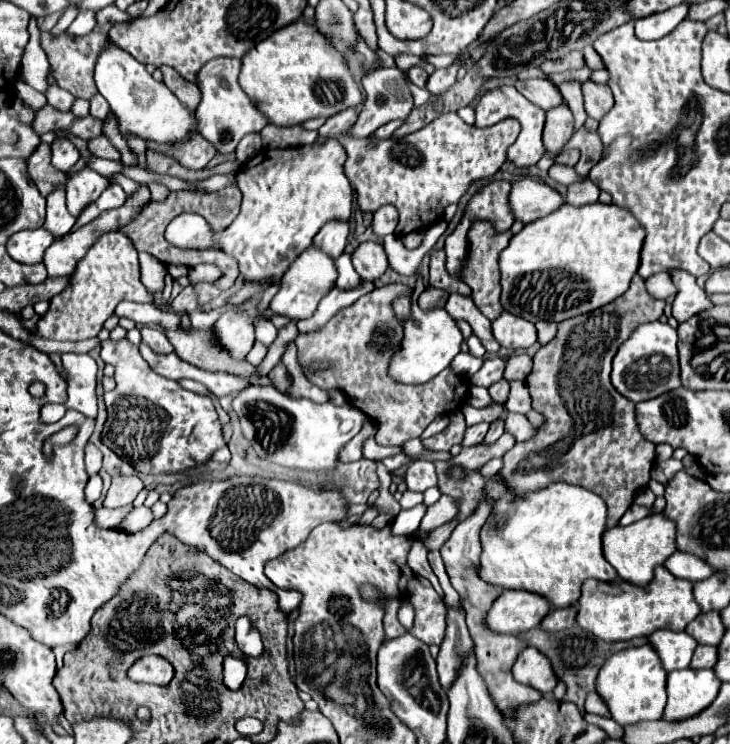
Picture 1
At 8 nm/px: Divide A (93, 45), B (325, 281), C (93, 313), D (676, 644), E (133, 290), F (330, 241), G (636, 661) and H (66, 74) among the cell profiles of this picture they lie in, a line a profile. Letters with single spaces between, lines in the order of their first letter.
A H
B
C E
D
F
G

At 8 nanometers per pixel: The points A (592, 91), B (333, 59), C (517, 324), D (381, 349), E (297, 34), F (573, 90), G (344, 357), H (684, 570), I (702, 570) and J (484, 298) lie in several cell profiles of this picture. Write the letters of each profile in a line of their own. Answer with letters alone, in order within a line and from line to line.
A
B E
C
D G
F
H I
J

